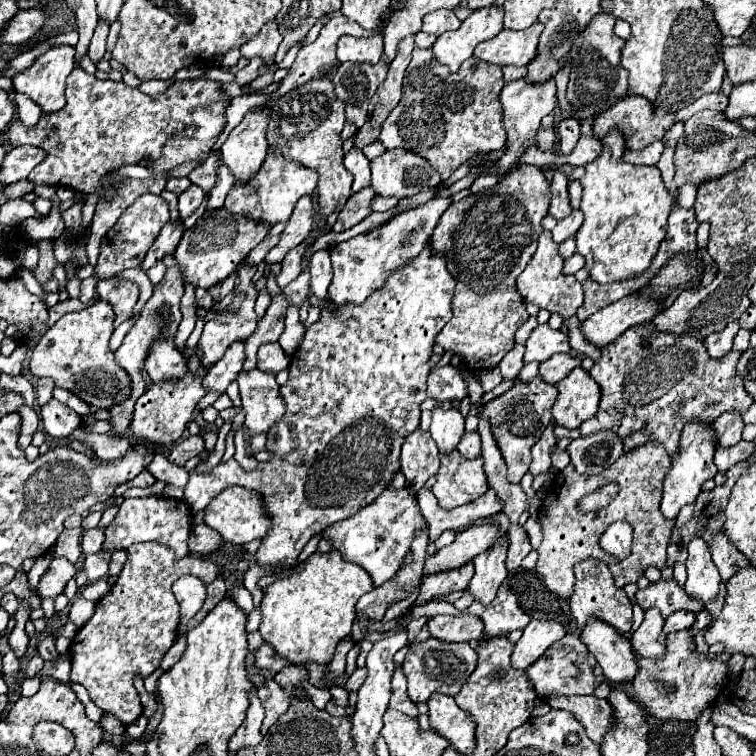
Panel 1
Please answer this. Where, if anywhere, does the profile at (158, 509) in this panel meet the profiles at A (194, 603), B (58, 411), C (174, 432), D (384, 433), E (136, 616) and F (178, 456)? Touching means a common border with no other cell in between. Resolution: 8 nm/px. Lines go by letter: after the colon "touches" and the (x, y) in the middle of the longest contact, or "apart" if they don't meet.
A: apart
B: apart
C: apart
D: touches (187, 505)
E: touches (159, 543)
F: apart

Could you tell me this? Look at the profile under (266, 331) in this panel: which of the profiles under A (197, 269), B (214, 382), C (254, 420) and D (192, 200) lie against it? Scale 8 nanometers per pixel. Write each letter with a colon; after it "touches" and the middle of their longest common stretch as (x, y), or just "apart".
A: apart
B: touches (244, 357)
C: touches (248, 370)
D: apart

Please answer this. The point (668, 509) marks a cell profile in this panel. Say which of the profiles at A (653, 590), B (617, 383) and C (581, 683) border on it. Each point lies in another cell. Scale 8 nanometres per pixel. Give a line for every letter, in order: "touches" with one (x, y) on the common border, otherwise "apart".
A: apart
B: touches (683, 430)
C: apart

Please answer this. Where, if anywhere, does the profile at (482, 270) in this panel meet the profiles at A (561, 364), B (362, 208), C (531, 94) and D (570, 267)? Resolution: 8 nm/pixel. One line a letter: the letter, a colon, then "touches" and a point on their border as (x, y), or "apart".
A: apart
B: apart
C: touches (510, 169)
D: apart

